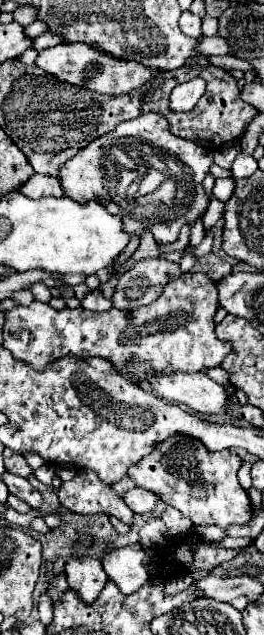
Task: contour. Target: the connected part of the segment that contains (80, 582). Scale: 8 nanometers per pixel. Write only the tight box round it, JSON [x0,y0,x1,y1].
[66,556,106,604]

